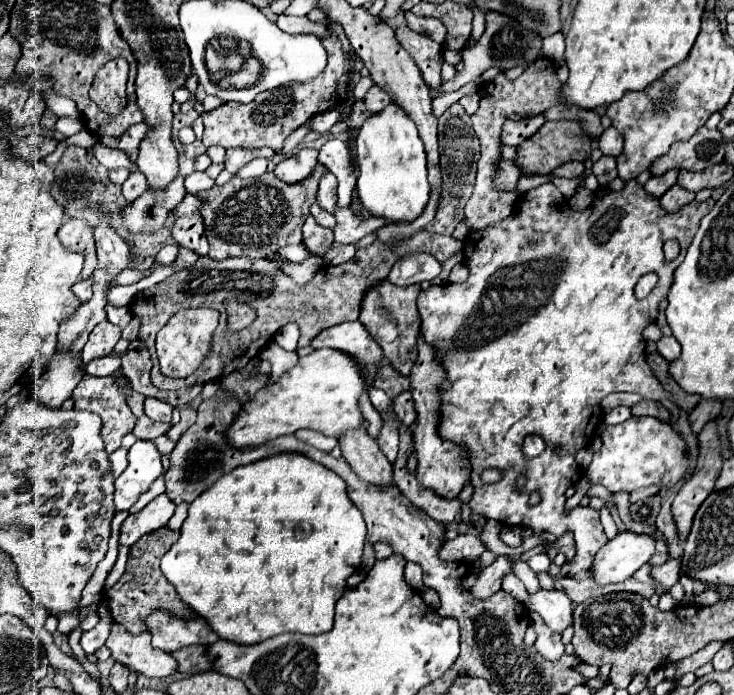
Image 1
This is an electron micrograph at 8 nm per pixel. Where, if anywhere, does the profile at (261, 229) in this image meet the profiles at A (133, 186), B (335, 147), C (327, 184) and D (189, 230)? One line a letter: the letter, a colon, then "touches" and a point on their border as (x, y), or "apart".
A: apart
B: touches (324, 165)
C: touches (318, 186)
D: touches (204, 222)

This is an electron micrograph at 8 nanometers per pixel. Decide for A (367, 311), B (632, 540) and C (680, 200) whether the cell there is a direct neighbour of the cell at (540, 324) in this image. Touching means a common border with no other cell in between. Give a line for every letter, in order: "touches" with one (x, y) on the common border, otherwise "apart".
A: touches (418, 311)
B: touches (596, 554)
C: touches (672, 211)

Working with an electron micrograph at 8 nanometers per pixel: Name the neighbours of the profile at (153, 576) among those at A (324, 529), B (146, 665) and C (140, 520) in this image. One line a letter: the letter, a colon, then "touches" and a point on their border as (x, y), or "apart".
A: touches (172, 584)
B: touches (128, 630)
C: touches (128, 552)

